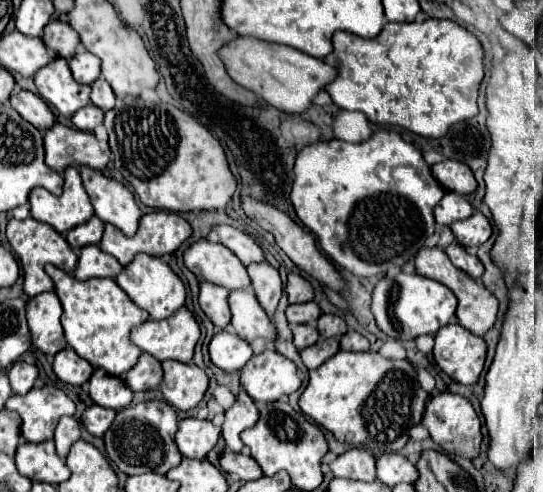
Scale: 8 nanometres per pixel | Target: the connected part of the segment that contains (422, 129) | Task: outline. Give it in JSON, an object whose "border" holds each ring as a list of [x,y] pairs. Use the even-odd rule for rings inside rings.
{"border":[[[453,20],[387,22],[381,34],[369,40],[335,32],[333,48],[325,62],[337,70],[337,78],[325,90],[343,110],[359,110],[373,124],[401,126],[427,138],[441,138],[453,124],[477,116],[483,48]]]}

